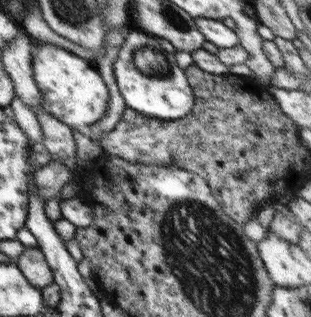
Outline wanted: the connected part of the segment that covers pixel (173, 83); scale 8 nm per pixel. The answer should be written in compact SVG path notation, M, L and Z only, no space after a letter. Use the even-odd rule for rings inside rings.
M135 28L130 29L114 61L113 72L125 106L136 114L162 121L174 121L187 116L192 106L195 106L196 99L185 70L178 66L175 53L160 46L157 37Z

